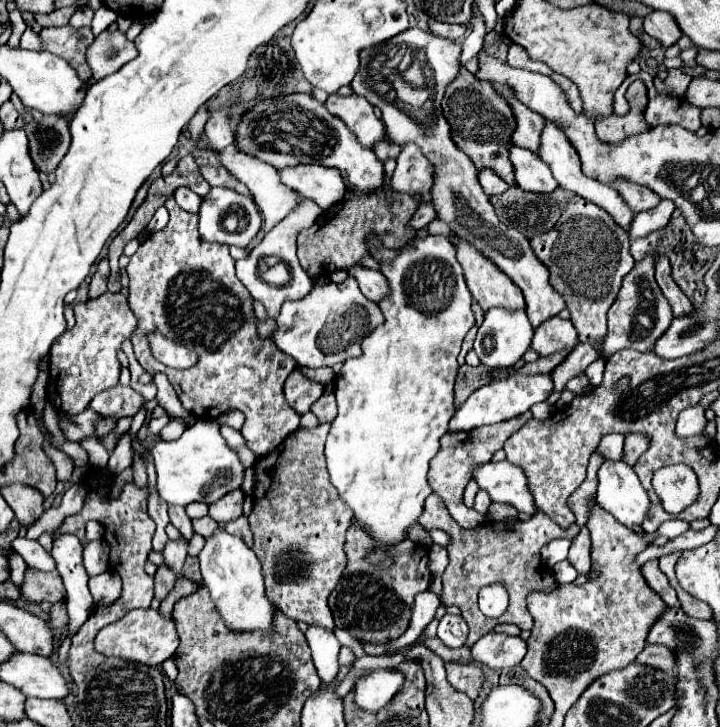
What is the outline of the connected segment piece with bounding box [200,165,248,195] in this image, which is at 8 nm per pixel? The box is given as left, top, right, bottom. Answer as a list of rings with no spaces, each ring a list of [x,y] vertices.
[[[212,165],[201,166],[200,173],[202,173],[202,177],[204,177],[212,187],[225,187],[233,189],[236,193],[248,195],[247,187],[240,185],[234,177],[228,177],[228,173],[224,173],[224,169],[220,169],[220,167]]]

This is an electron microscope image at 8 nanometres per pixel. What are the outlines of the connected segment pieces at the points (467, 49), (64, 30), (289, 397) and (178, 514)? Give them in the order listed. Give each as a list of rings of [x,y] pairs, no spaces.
[[[474,3],[474,29],[472,33],[462,41],[462,61],[466,63],[470,57],[478,55],[480,49],[482,49],[482,41],[484,41],[484,35],[486,35],[486,25],[484,25],[484,19]]]
[[[70,25],[66,27],[48,27],[40,31],[42,49],[50,51],[62,59],[66,59],[76,71],[78,77],[86,83],[92,81],[92,71],[86,63],[86,49],[94,41],[94,35],[90,27],[74,29]]]
[[[296,367],[286,379],[284,393],[286,393],[286,401],[296,409],[296,413],[304,415],[310,411],[310,405],[324,393],[324,387],[304,377],[302,371]]]
[[[171,505],[169,506],[168,513],[170,523],[190,541],[192,535],[194,535],[194,529],[192,529],[192,520],[186,514],[184,507]]]

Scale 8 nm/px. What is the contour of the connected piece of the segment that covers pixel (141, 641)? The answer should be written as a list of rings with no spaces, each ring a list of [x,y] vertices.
[[[134,609],[124,619],[106,625],[96,635],[96,651],[106,657],[120,657],[126,661],[140,661],[144,665],[160,665],[178,649],[176,625],[170,617],[162,617],[156,609]]]

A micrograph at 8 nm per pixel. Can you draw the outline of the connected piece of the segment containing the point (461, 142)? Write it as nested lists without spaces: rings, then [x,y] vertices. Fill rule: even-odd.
[[[462,69],[460,77],[456,77],[452,85],[448,85],[442,109],[452,127],[452,141],[472,159],[476,169],[492,169],[508,185],[516,185],[514,167],[508,157],[508,151],[512,147],[512,133],[516,129],[516,117],[508,101],[500,93],[496,93],[490,83],[480,81],[466,69]]]

